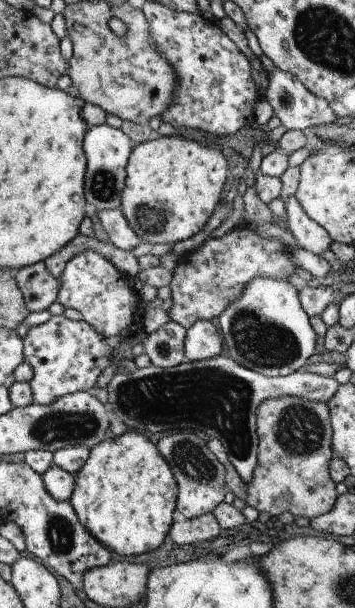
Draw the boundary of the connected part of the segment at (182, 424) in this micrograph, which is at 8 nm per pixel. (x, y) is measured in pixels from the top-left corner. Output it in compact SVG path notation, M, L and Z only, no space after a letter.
M219 354L167 369L152 365L129 374L116 373L106 390L111 416L118 417L129 429L143 433L185 431L207 434L226 449L235 475L249 481L258 454L258 405L266 399L283 396L297 396L327 404L339 386L335 378L314 374L306 369L288 376L266 376L239 365L231 357Z

